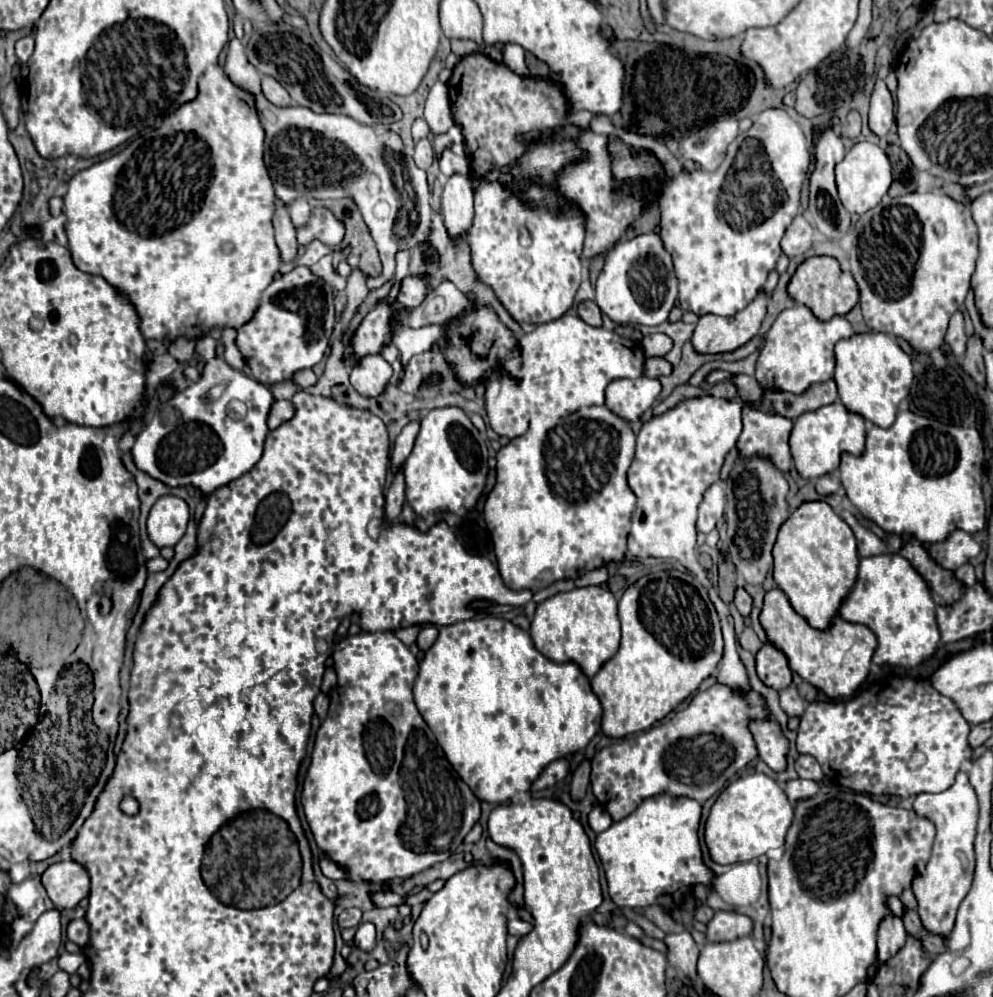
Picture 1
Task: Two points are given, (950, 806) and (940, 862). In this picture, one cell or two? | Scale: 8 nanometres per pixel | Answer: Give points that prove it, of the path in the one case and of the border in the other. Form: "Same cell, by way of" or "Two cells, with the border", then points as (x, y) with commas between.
Same cell, by way of (958, 810)

